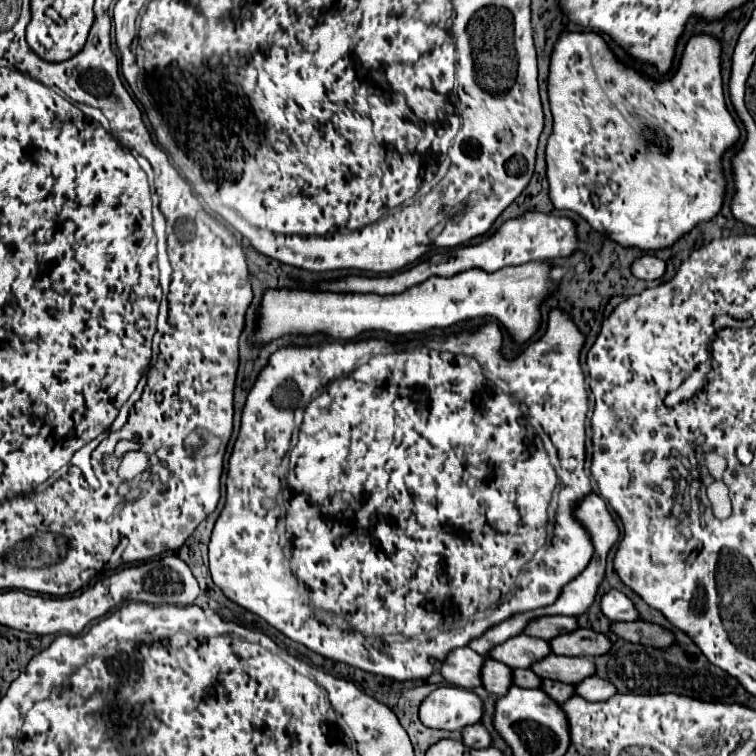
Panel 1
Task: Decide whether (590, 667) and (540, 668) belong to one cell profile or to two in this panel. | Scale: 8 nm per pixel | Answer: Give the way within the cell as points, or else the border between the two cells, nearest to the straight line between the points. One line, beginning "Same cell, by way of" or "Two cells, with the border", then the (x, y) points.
Same cell, by way of (565, 669)

